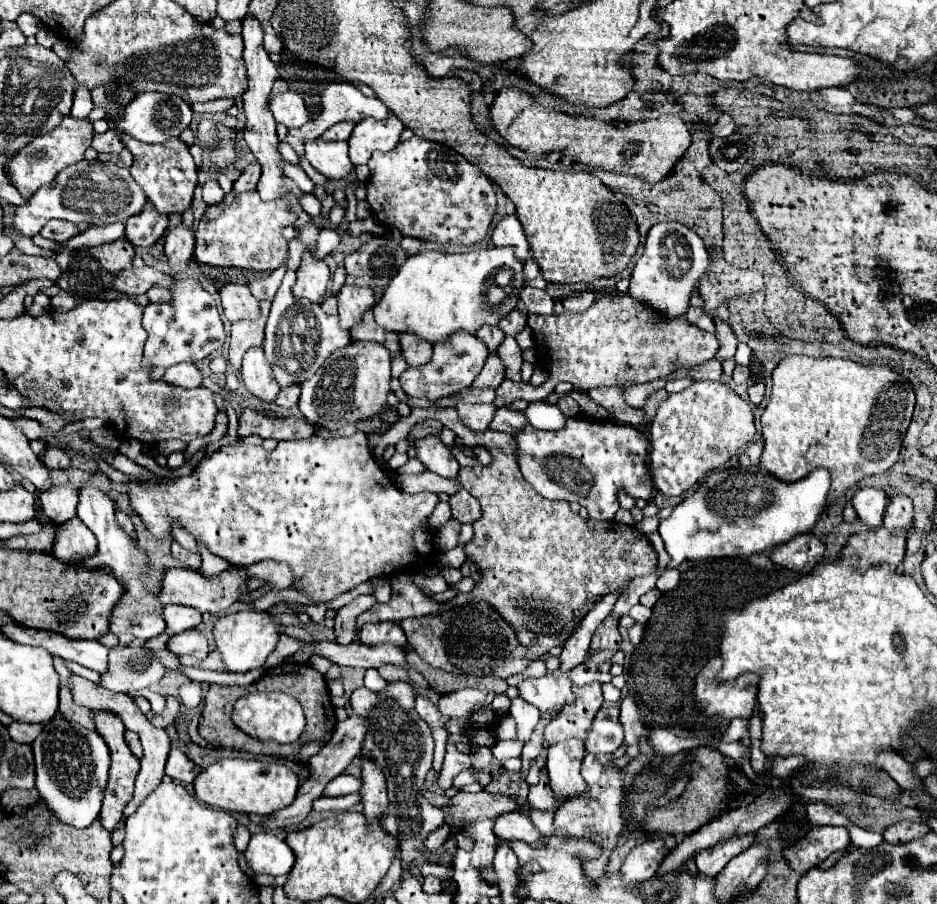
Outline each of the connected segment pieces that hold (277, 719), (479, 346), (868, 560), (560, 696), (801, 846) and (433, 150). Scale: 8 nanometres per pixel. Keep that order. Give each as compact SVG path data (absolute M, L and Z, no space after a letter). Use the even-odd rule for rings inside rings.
M251 692L237 700L233 708L233 722L237 728L241 728L245 734L257 740L275 740L279 744L297 742L303 728L305 728L305 716L303 708L295 698L291 698L285 692Z
M457 332L457 334L453 334L451 340L433 346L433 358L429 364L419 366L419 368L407 368L401 374L399 382L401 382L401 388L407 396L427 398L433 402L437 398L451 396L463 388L469 388L471 382L481 372L481 366L485 364L487 356L489 356L487 346L477 336L467 334L467 332Z
M885 526L853 534L839 558L851 556L859 558L855 566L859 572L865 572L877 564L887 564L891 570L895 570L905 556L905 536L893 536L889 530L885 530Z
M549 674L537 680L525 680L517 686L521 690L521 698L533 706L537 706L541 712L551 712L557 708L565 708L575 702L569 678L557 676L551 678Z
M815 826L805 838L801 838L791 848L783 850L783 858L789 862L789 866L805 874L811 868L819 866L825 858L829 858L833 852L843 850L849 846L849 832L841 826Z
M413 136L407 142L399 142L399 146L389 152L375 152L367 166L371 170L371 178L367 182L367 202L375 220L379 220L381 224L397 228L403 236L437 244L471 246L485 240L497 210L493 184L477 166L469 164L449 146Z

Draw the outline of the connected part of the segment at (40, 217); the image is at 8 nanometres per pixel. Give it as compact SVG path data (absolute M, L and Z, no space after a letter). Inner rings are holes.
M81 160L77 164L67 166L57 174L51 186L39 188L31 200L21 208L16 206L11 222L9 236L29 236L33 238L49 220L67 220L73 224L89 224L89 226L105 226L109 222L125 222L133 214L139 214L147 198L133 182L129 170L119 168L113 162L99 162L99 160Z

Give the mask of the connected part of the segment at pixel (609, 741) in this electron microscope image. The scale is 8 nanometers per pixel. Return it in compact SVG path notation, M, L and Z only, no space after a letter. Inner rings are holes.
M603 706L589 730L585 740L585 748L591 754L611 754L623 742L623 728L619 722L619 708L617 706Z

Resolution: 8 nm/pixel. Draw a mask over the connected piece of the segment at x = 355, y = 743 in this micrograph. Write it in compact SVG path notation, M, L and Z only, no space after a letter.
M351 714L351 716L349 716L347 720L343 720L343 722L337 722L337 726L335 726L335 730L333 730L333 736L331 736L331 740L327 742L327 746L323 746L317 756L311 756L311 758L309 758L311 776L309 776L309 778L305 780L305 784L299 788L299 794L297 794L297 798L293 800L293 804L287 806L287 808L281 808L281 810L277 810L277 812L273 812L271 820L269 820L267 824L263 824L263 828L277 830L277 828L287 828L287 826L293 826L293 824L303 822L303 820L307 818L307 814L311 812L311 808L313 808L313 800L321 798L325 784L327 784L329 780L333 780L335 776L343 774L343 770L349 766L349 762L359 756L363 738L365 738L365 722L363 722L361 718L357 718L355 714Z

